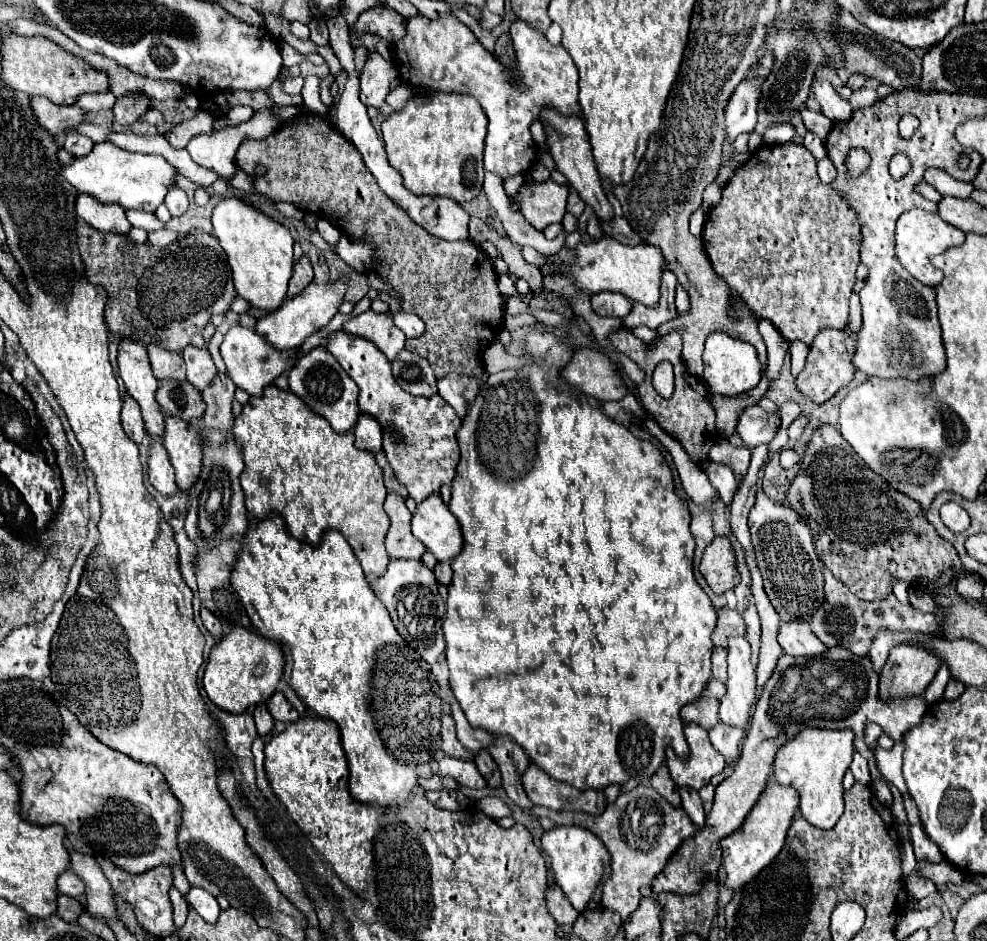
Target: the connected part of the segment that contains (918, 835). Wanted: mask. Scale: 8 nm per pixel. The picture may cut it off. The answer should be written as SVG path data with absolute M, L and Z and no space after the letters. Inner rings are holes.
M912 822L912 846L918 862L928 860L928 862L939 863L944 859L940 848L928 838L920 822Z

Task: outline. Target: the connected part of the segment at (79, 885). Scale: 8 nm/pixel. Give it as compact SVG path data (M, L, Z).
M66 870L62 876L58 876L58 892L72 896L86 904L86 886L80 876L76 876L72 870Z

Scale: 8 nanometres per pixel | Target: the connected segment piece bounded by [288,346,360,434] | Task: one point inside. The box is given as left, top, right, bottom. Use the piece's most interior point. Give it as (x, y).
(317, 378)

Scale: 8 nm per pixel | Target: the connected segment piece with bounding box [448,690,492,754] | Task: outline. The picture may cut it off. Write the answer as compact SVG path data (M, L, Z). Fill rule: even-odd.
M448 690L448 696L450 696L450 706L452 706L452 718L456 720L458 740L460 740L466 748L470 748L474 754L476 754L478 750L482 750L482 748L488 748L490 742L492 742L492 734L486 732L486 730L482 730L482 728L472 728L450 690Z

